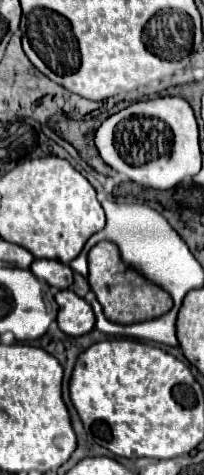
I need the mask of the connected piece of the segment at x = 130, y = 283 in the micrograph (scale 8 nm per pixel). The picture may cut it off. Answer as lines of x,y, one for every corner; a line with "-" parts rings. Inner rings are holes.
98,242
90,252
88,252
88,268
90,268
90,288
96,294
104,316
110,322
118,322
118,324
134,324
134,322
146,322
146,320
154,320
160,318
162,314
166,314
172,308
172,298
168,292
164,292
162,288
158,288
156,284
148,282
146,278
142,278
136,270
128,268
122,260
120,260
120,252
118,246
114,242

